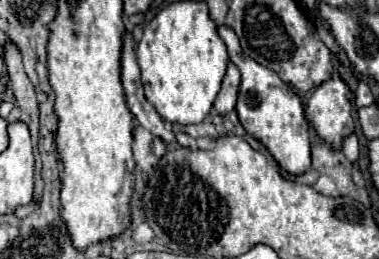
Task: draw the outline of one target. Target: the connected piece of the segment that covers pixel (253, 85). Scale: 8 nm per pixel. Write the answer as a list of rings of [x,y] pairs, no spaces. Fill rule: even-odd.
[[[219,25],[217,31],[223,43],[227,45],[231,63],[235,63],[237,69],[241,71],[241,87],[235,107],[241,125],[249,135],[253,135],[267,147],[267,151],[275,157],[281,169],[285,169],[291,175],[305,173],[311,165],[311,145],[309,145],[309,123],[305,121],[301,99],[297,97],[295,91],[291,91],[289,85],[285,85],[277,77],[277,73],[243,55],[239,39],[231,27]]]

